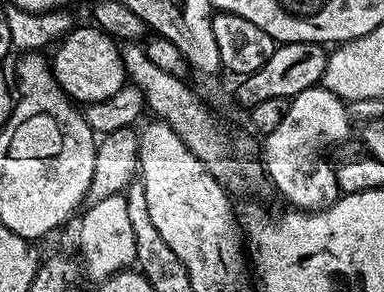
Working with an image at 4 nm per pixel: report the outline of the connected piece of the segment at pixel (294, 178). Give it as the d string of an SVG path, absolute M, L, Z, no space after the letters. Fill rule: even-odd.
M318 84L316 86L312 86L311 88L307 88L303 92L299 92L299 96L295 96L294 98L288 99L289 107L287 108L287 112L283 116L283 121L276 126L275 129L272 130L270 134L264 135L263 141L265 143L260 143L259 146L259 161L263 167L264 173L267 175L267 178L270 178L273 181L273 186L278 190L279 193L282 194L283 197L289 201L288 205L295 210L324 210L326 206L330 206L332 202L336 202L339 197L339 191L337 189L337 181L335 180L334 167L329 166L329 162L324 158L321 153L324 152L328 146L333 146L336 142L341 142L345 137L349 134L349 114L347 111L346 103L342 102L341 99L337 98L331 92L327 92L325 87Z

